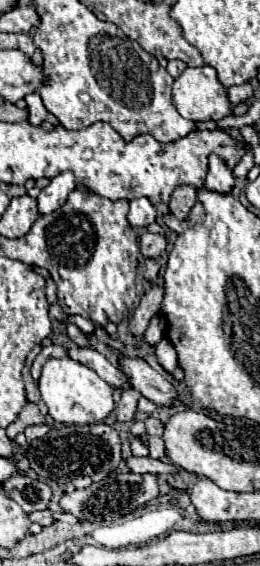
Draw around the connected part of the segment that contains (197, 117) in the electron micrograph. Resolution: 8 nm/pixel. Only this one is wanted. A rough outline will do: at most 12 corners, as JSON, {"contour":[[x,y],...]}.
{"contour":[[210,65],[174,81],[178,113],[218,121],[232,113],[228,89]]}

